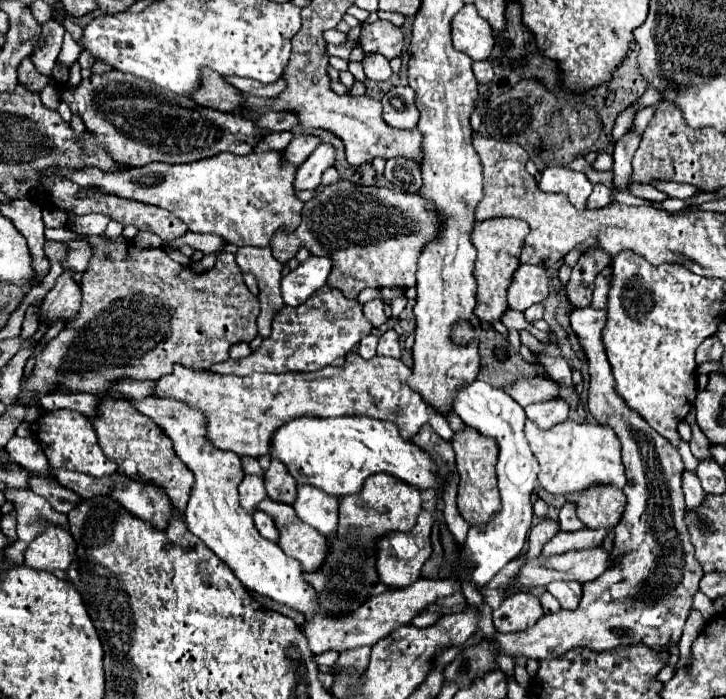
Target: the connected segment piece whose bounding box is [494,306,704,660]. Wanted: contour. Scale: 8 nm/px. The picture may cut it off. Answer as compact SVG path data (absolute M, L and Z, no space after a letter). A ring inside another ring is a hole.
M590 306L574 310L570 324L588 360L588 412L598 424L614 430L622 444L626 478L632 482L632 488L630 484L624 486L626 508L614 532L614 548L610 554L614 566L594 582L582 584L584 594L578 610L558 610L542 616L534 626L522 632L496 634L494 644L498 644L510 656L522 654L534 660L558 658L572 648L604 652L614 650L616 646L642 644L656 652L668 650L670 644L678 644L682 636L684 622L692 610L694 594L698 592L698 584L704 576L702 564L694 558L694 546L684 524L684 462L670 442L664 442L664 438L650 428L640 414L630 410L622 398L618 398L602 344L606 310L594 310Z

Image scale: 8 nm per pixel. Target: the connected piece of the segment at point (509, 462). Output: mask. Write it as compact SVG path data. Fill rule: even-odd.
M472 382L470 386L458 390L458 398L454 400L454 412L462 418L462 422L474 430L478 430L482 436L490 436L498 444L498 490L502 496L502 510L498 512L498 518L492 518L484 530L470 528L464 550L466 558L470 560L472 580L476 588L482 588L506 566L510 560L520 556L528 530L532 528L532 500L530 494L536 484L538 476L538 460L532 454L526 438L524 438L524 410L502 390L492 388L486 382Z

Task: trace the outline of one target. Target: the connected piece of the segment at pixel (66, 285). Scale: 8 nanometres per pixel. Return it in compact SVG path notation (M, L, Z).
M64 272L58 276L56 286L46 294L44 304L40 308L40 318L46 318L48 324L52 324L58 316L68 322L76 316L80 306L80 286L72 280L70 272Z

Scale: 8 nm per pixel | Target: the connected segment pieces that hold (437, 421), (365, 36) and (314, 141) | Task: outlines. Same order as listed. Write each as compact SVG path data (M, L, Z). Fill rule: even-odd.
M431 406L427 407L429 415L429 423L434 432L436 432L445 441L450 442L454 432L451 430L447 420Z
M376 20L368 26L362 26L358 44L362 46L364 54L378 52L384 58L392 60L392 58L402 54L404 36L402 36L400 28L396 28L394 24L390 24L386 20Z
M300 134L286 146L286 150L282 150L282 160L292 166L300 166L316 146L318 146L318 138Z

